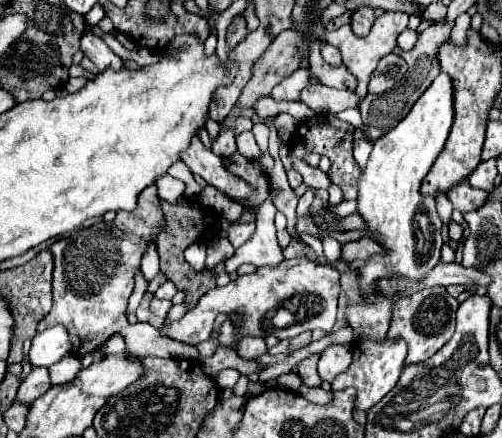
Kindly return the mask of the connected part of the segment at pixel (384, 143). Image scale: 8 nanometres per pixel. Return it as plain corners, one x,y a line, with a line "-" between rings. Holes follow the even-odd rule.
440,73
432,85
422,93
422,97
414,103
404,121
398,123
392,131
374,141
374,149
368,159
368,167
358,181
358,211
368,223
368,231
376,235
376,241
382,243
386,255
374,255
360,269
358,285
364,303
350,305
346,309
346,317
350,327
358,333
358,337
368,339
384,339
390,315
392,315
392,297
378,295
374,291
374,281
382,277
404,275
408,279
424,277
438,261
442,249
442,221
434,207
420,207
422,195
420,185
428,171
432,169
436,157
444,149
444,143
450,135
454,123
454,99
452,99
452,79
-
424,215
424,231
420,227
420,217

